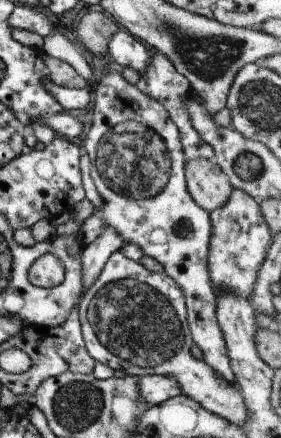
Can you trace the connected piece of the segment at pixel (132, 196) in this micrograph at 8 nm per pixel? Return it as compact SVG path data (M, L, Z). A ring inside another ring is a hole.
M108 73L104 79L97 79L98 87L96 92L92 95L96 98L94 103L94 117L92 119L92 126L88 129L86 133L86 139L84 139L84 149L91 159L91 176L96 184L97 190L103 197L103 207L95 211L94 215L100 217L106 226L113 227L119 236L123 237L124 242L136 244L144 254L154 257L162 267L164 267L164 272L169 275L176 283L180 286L185 297L185 304L187 307L187 323L189 325L189 330L191 331L191 336L196 345L202 350L204 354L204 361L208 364L216 373L219 373L225 380L232 382L235 386L235 375L231 370L229 357L227 354L227 347L224 336L222 335L221 327L219 326L217 320L217 301L216 293L211 282L211 277L209 274L209 243L211 236L211 219L209 212L202 209L195 201L194 198L189 194L186 180L185 180L185 153L183 150L183 145L181 144L180 132L178 127L172 118L169 116L166 108L155 99L148 97L145 93L142 93L136 85L131 85L122 77L119 73Z

